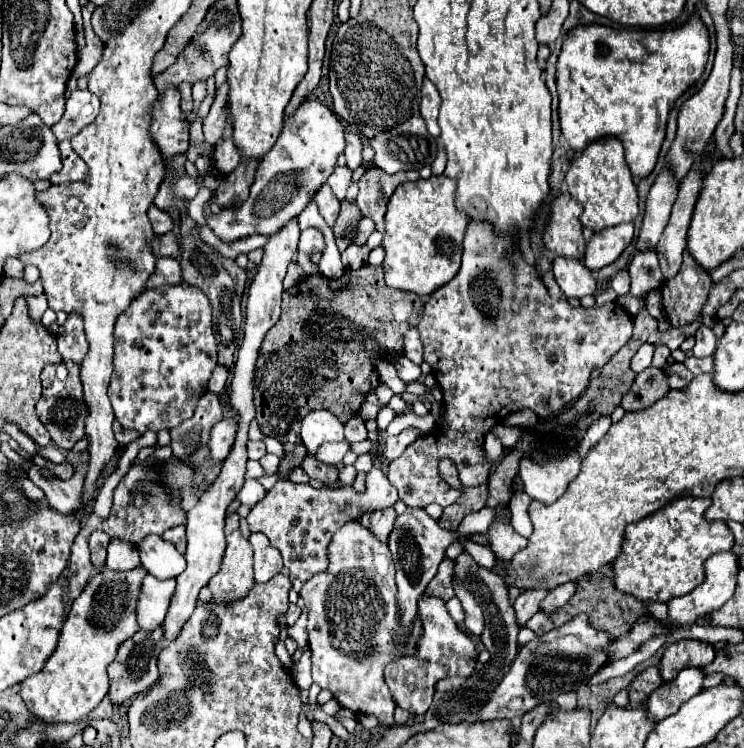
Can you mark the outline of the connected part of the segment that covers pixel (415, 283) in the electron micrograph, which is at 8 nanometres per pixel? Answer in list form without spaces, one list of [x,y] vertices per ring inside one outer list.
[[[440,175],[430,179],[406,181],[396,187],[388,201],[384,247],[384,279],[386,285],[400,291],[410,291],[428,297],[438,287],[446,285],[460,269],[462,239],[468,225],[468,215],[456,209],[456,183]]]

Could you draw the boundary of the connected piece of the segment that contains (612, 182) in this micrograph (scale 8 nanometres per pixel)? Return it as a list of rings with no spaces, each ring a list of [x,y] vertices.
[[[602,137],[590,143],[582,151],[582,155],[570,163],[564,181],[568,185],[568,193],[584,207],[584,213],[580,215],[580,223],[584,227],[590,227],[592,231],[634,221],[638,215],[636,185],[632,181],[630,169],[626,167],[622,143],[616,137]]]

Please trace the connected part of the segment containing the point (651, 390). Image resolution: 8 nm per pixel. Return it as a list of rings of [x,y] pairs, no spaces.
[[[648,367],[640,375],[636,375],[628,395],[622,399],[622,407],[626,411],[640,411],[656,403],[668,393],[664,373],[656,367]]]

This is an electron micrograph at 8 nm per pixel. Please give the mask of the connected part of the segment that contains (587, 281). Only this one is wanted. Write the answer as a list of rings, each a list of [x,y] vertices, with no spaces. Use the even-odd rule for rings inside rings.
[[[556,257],[552,261],[552,271],[566,297],[586,297],[596,291],[596,281],[590,269],[578,259]]]

